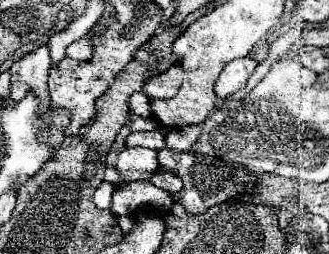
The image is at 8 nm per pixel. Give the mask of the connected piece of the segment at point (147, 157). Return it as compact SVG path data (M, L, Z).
M144 147L123 149L119 153L116 168L123 180L114 183L114 189L121 188L129 182L150 180L151 174L159 170L157 152Z

